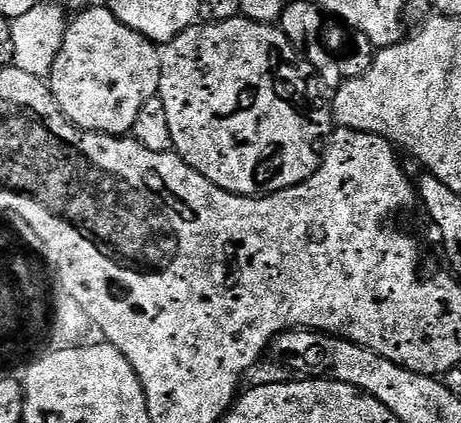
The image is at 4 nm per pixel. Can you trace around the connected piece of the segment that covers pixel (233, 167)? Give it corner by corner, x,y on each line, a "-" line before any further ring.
240,16
231,20
223,20
222,22
194,24
182,31
181,34
175,35
170,42
164,43
160,47
160,51
161,75
159,76
157,92
163,100
163,105
167,112
173,150
188,166
195,168
195,172
207,176
207,180
211,180
211,184
244,198
256,198
263,194
274,194
280,190
297,186
300,182
307,181
321,166
321,160
325,157
325,148
329,145
329,139
332,138
335,129
333,104
320,74
289,43
289,37
276,25
264,26

